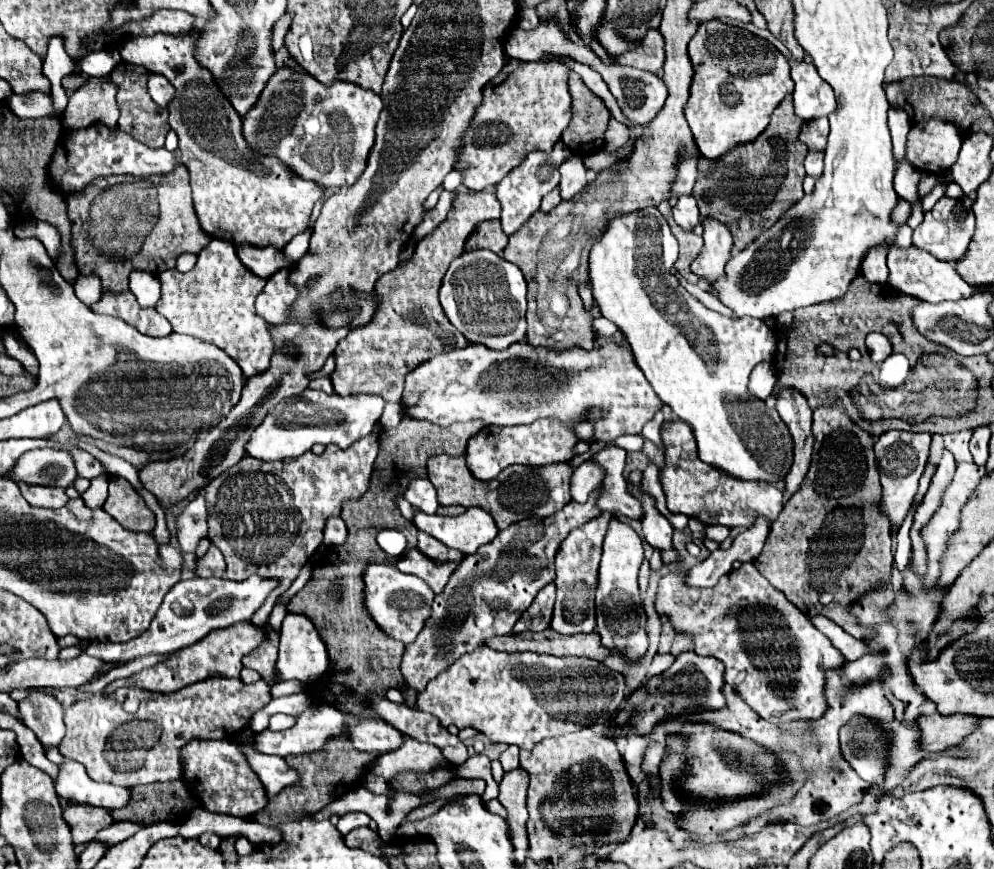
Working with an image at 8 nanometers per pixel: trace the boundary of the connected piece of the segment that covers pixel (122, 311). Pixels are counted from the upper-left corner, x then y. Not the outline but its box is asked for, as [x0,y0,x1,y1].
[90,292,172,336]

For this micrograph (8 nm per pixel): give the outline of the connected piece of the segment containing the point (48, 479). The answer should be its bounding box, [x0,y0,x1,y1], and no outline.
[6,448,76,488]

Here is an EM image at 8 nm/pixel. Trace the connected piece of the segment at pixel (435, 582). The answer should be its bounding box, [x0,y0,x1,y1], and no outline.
[394,548,456,594]

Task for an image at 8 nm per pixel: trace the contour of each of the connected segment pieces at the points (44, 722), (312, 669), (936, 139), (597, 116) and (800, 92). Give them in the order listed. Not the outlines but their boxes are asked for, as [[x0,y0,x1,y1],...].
[[20,690,64,748],[278,612,330,684],[906,120,962,174],[562,72,610,156],[790,60,838,120]]

